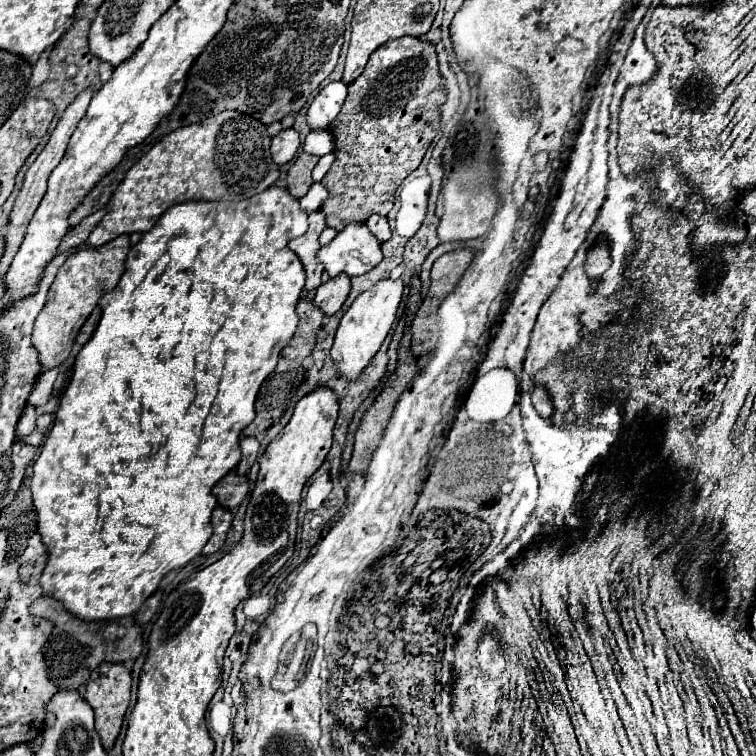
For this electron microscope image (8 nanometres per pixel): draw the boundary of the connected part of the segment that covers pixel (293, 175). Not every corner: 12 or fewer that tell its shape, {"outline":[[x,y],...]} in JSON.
{"outline":[[300,153],[290,165],[286,181],[294,197],[312,185],[318,157]]}

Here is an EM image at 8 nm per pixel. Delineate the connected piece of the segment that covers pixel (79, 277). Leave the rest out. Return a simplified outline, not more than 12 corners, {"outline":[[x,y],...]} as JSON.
{"outline":[[128,235],[68,255],[32,343],[42,371],[70,355],[98,299],[116,287]]}

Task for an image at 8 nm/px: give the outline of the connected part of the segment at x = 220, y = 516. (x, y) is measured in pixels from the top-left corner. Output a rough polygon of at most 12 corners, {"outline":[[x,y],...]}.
{"outline":[[218,505],[212,511],[212,537],[204,555],[222,547],[232,523],[230,509]]}

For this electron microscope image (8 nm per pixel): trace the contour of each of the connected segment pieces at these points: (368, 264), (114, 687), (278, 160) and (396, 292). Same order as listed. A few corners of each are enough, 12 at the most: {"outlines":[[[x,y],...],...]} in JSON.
{"outlines":[[[350,223],[320,247],[330,277],[364,275],[382,261],[380,241]],[[102,663],[84,699],[106,751],[130,703],[130,671]],[[294,127],[272,139],[272,159],[284,165],[294,159],[300,135]],[[382,279],[344,313],[332,359],[360,379],[396,319],[404,285]]]}

